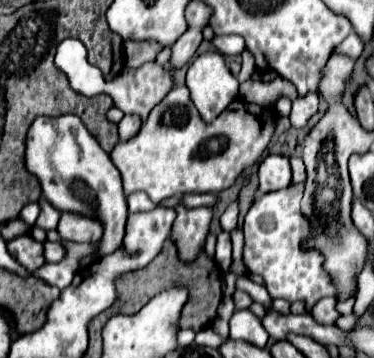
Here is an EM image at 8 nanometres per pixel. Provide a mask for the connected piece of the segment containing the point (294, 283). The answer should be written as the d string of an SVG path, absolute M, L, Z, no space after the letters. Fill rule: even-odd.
M289 184L283 190L263 194L255 200L255 204L249 208L249 212L245 216L245 222L243 222L243 232L245 232L243 260L245 260L245 266L251 274L257 274L257 276L263 278L265 288L271 294L271 298L287 298L289 302L305 300L307 302L307 312L309 312L309 308L319 298L335 296L335 286L333 286L329 274L323 272L323 256L317 250L303 252L299 248L301 240L305 238L305 232L309 232L309 226L305 224L305 218L301 216L301 210L299 210L301 196L303 196L303 184Z

